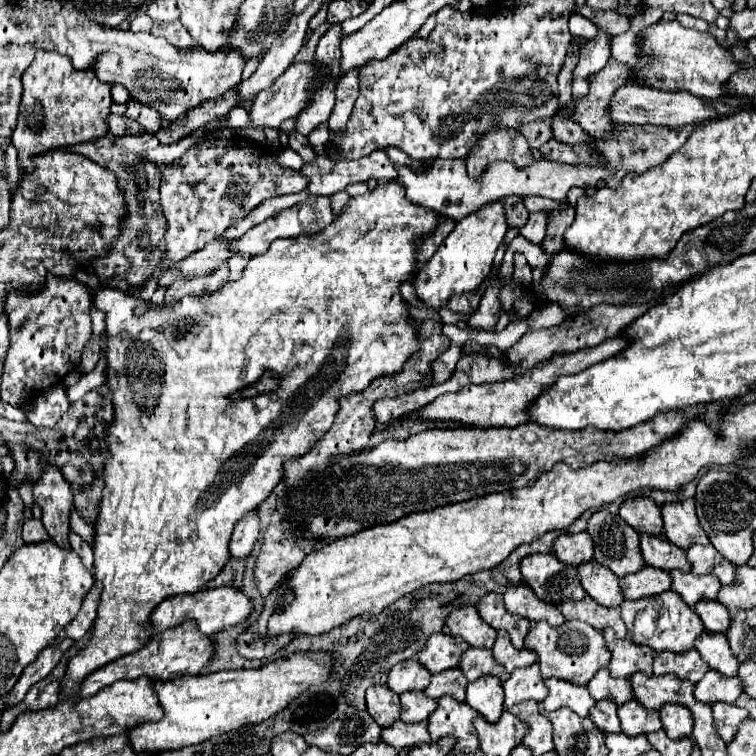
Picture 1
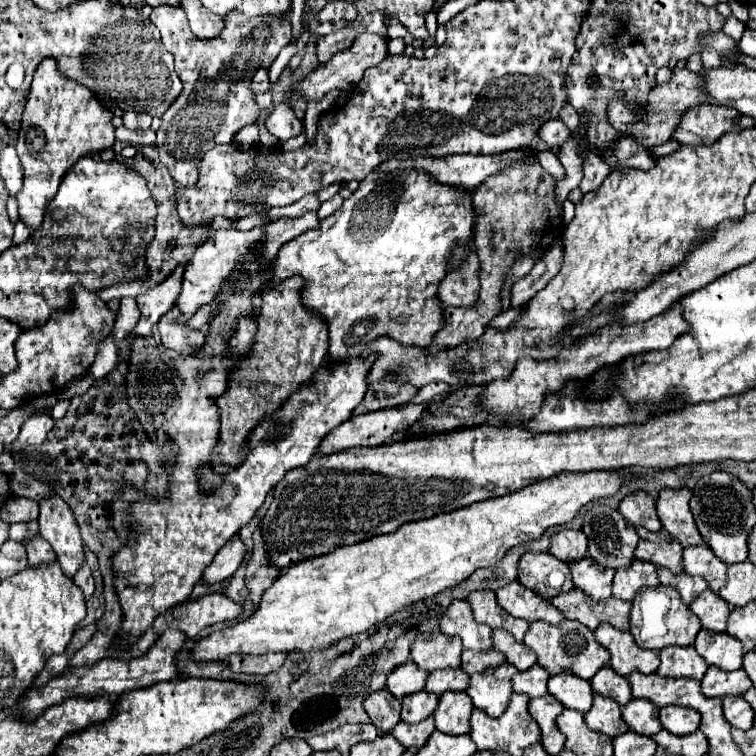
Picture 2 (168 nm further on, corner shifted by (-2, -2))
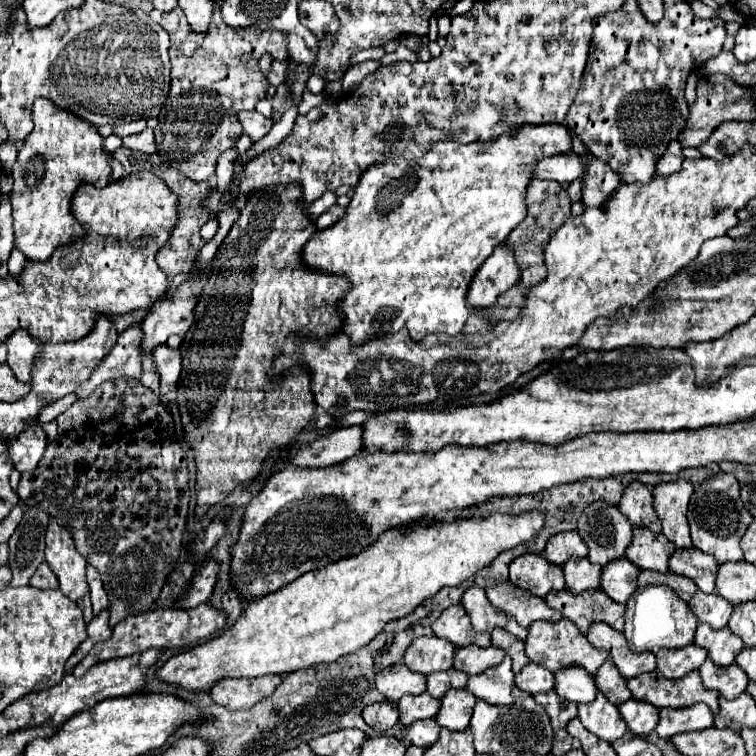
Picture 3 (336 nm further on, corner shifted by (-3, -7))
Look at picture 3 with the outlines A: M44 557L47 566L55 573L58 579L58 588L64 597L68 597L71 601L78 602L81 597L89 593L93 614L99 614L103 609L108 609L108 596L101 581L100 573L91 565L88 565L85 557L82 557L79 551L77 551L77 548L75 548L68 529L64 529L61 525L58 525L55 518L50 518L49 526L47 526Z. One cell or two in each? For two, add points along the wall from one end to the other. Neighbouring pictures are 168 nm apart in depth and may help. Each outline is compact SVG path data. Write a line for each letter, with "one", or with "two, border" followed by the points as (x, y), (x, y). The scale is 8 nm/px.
A: two, border (87, 564), (85, 566), (85, 577), (89, 592)

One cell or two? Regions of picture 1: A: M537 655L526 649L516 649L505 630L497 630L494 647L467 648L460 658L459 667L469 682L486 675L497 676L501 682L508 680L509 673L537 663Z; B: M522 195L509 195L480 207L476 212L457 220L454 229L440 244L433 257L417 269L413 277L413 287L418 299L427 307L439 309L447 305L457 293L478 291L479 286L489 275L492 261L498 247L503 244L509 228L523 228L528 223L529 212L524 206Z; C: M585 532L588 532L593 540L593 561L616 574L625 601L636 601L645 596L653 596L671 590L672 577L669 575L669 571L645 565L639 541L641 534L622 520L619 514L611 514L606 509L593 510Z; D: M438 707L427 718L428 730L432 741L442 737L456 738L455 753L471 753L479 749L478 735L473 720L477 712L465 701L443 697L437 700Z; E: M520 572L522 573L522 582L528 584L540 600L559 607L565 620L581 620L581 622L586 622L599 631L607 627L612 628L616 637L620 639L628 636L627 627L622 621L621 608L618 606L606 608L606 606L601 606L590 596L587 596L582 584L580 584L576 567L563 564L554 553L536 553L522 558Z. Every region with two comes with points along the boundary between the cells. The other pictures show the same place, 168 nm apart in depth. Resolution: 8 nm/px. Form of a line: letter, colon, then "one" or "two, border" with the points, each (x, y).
A: two, border (491, 649), (493, 657), (508, 673)
B: two, border (499, 200), (503, 205), (508, 228)
C: two, border (644, 564), (636, 571), (619, 578)
D: one
E: two, border (586, 597), (574, 600), (567, 599), (559, 606)

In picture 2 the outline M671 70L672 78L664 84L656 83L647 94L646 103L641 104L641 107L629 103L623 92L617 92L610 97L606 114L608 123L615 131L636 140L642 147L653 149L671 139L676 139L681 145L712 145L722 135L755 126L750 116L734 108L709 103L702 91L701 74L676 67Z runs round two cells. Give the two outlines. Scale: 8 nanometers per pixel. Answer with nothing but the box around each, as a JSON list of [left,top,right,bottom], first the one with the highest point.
[[606,67,709,149],[673,103,755,145]]

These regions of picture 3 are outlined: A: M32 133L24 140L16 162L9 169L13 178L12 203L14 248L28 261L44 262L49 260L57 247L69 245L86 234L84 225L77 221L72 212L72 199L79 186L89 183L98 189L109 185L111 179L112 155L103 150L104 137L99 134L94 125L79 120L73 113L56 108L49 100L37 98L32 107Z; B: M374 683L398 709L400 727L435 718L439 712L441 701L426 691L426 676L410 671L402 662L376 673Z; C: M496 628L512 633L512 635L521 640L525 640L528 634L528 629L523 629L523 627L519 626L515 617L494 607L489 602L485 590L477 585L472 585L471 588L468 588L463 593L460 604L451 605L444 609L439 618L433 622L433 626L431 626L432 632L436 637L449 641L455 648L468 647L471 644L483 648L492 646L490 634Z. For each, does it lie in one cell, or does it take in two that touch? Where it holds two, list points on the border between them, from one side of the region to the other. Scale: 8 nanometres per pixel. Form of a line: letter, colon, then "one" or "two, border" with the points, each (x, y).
A: one
B: two, border (425, 689), (419, 694), (405, 694), (395, 705)
C: two, border (459, 604), (464, 608), (469, 617), (471, 626), (475, 630), (485, 631), (489, 634)

